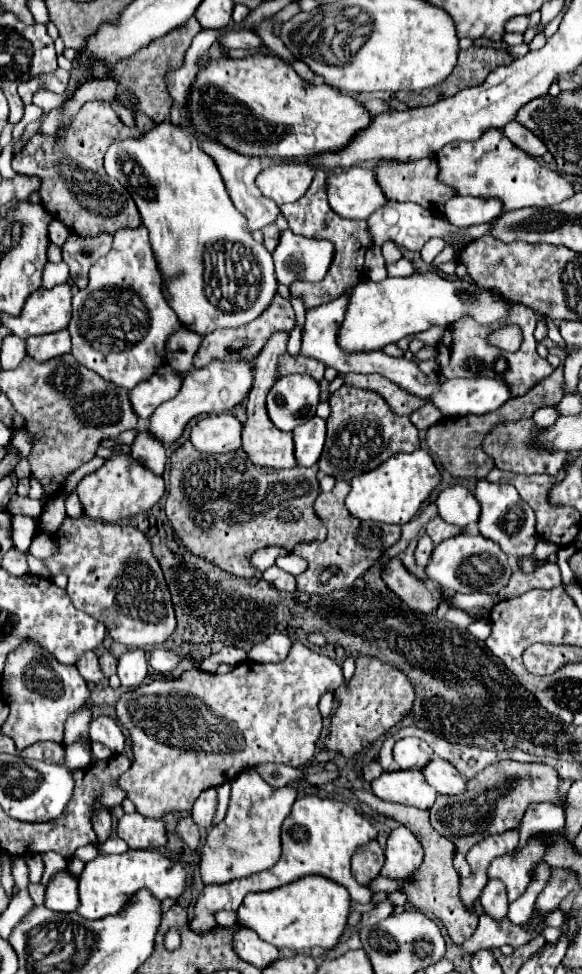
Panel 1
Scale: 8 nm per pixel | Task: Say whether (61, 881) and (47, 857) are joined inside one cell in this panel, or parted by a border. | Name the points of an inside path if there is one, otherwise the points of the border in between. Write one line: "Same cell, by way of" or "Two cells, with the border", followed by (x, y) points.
Two cells, with the border (45, 885), (52, 879), (52, 876), (57, 871), (59, 871), (59, 869), (67, 867)

